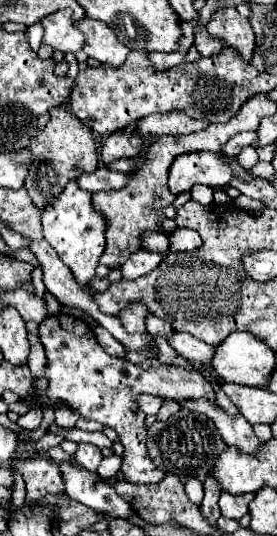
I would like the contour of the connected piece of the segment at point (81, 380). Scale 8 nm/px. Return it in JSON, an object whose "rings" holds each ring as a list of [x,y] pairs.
{"rings":[[[50,315],[40,323],[40,341],[46,349],[46,377],[50,387],[46,397],[52,405],[64,401],[66,405],[78,409],[84,419],[100,421],[112,427],[118,440],[124,445],[122,473],[124,479],[134,485],[152,485],[164,477],[164,471],[154,467],[146,447],[147,431],[145,414],[138,409],[136,397],[140,393],[158,395],[166,401],[196,401],[206,399],[220,407],[216,401],[216,391],[212,383],[196,369],[184,369],[174,365],[160,365],[142,369],[128,359],[108,355],[94,337],[94,331],[82,319],[70,315]]]}

